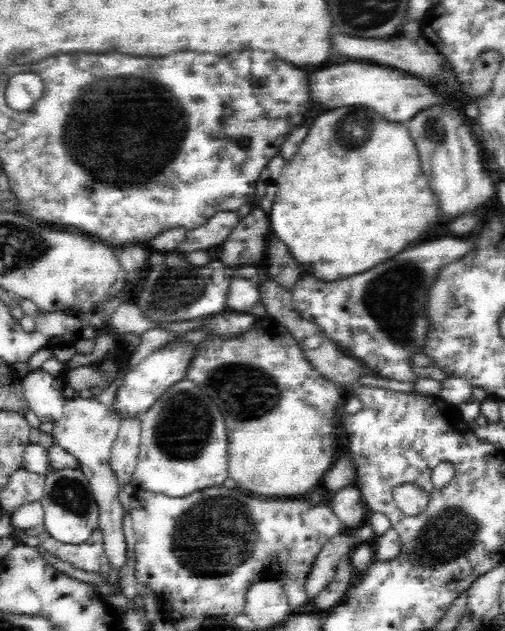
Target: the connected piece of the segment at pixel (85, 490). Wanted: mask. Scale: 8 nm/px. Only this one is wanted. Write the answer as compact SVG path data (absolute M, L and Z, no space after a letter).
M65 468L48 473L45 476L43 497L39 502L44 510L46 532L62 543L84 543L99 527L99 508L82 470Z

